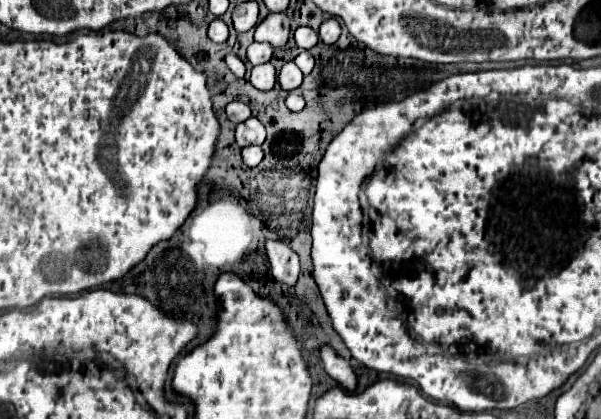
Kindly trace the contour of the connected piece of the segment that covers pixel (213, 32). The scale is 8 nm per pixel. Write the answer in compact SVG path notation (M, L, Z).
M214 19L208 27L208 37L214 43L224 43L228 39L228 25L222 19Z

